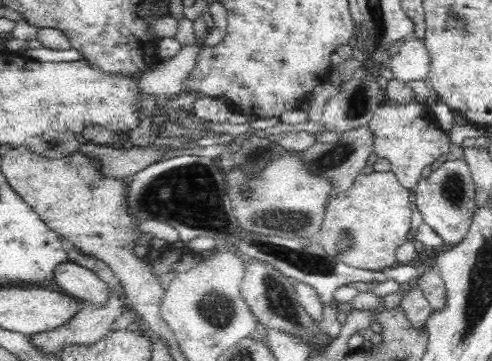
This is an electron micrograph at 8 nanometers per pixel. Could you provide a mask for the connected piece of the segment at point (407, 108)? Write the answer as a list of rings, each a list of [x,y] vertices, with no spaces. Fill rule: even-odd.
[[[415,97],[405,105],[383,101],[367,125],[373,130],[374,152],[381,159],[389,161],[390,171],[394,173],[399,185],[407,190],[413,189],[425,167],[436,166],[449,153],[449,136],[436,126],[436,119],[430,115],[429,109]]]

